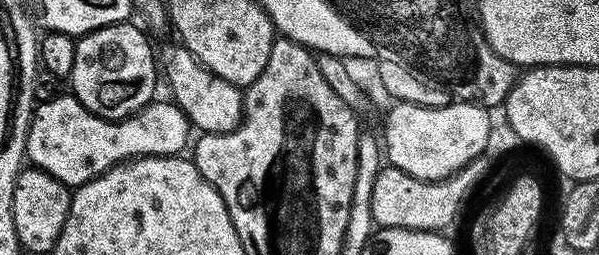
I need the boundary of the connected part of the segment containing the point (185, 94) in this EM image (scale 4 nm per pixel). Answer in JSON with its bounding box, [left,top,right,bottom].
[167,46,244,135]

